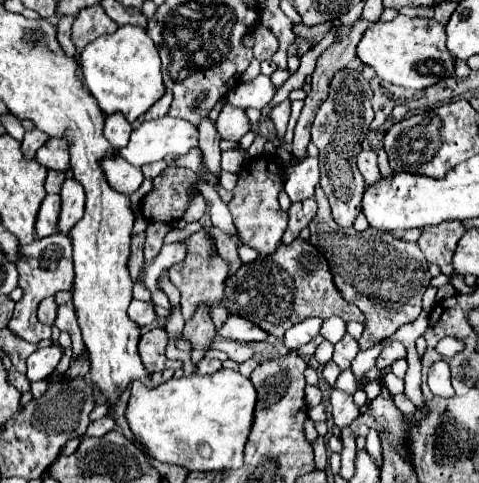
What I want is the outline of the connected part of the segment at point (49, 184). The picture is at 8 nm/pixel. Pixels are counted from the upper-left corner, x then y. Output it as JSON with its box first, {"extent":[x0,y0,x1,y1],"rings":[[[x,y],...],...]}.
{"extent":[45,171,65,193],"rings":[[[47,171],[47,179],[45,179],[45,191],[47,191],[47,193],[59,193],[63,179],[65,179],[65,173]]]}

